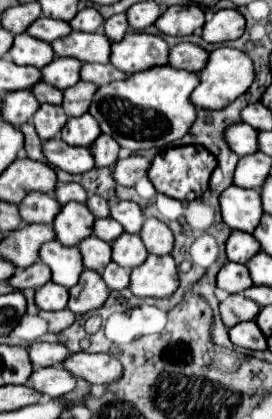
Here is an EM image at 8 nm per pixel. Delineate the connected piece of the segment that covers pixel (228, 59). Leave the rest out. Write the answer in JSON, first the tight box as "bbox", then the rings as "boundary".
{"bbox":[192,46,254,110],"boundary":[[[222,46],[222,48],[216,48],[214,52],[210,52],[208,62],[200,70],[198,76],[200,76],[200,84],[192,92],[192,102],[196,102],[198,108],[220,110],[250,88],[252,78],[254,78],[254,66],[252,66],[252,60],[248,58],[248,54]]]}

